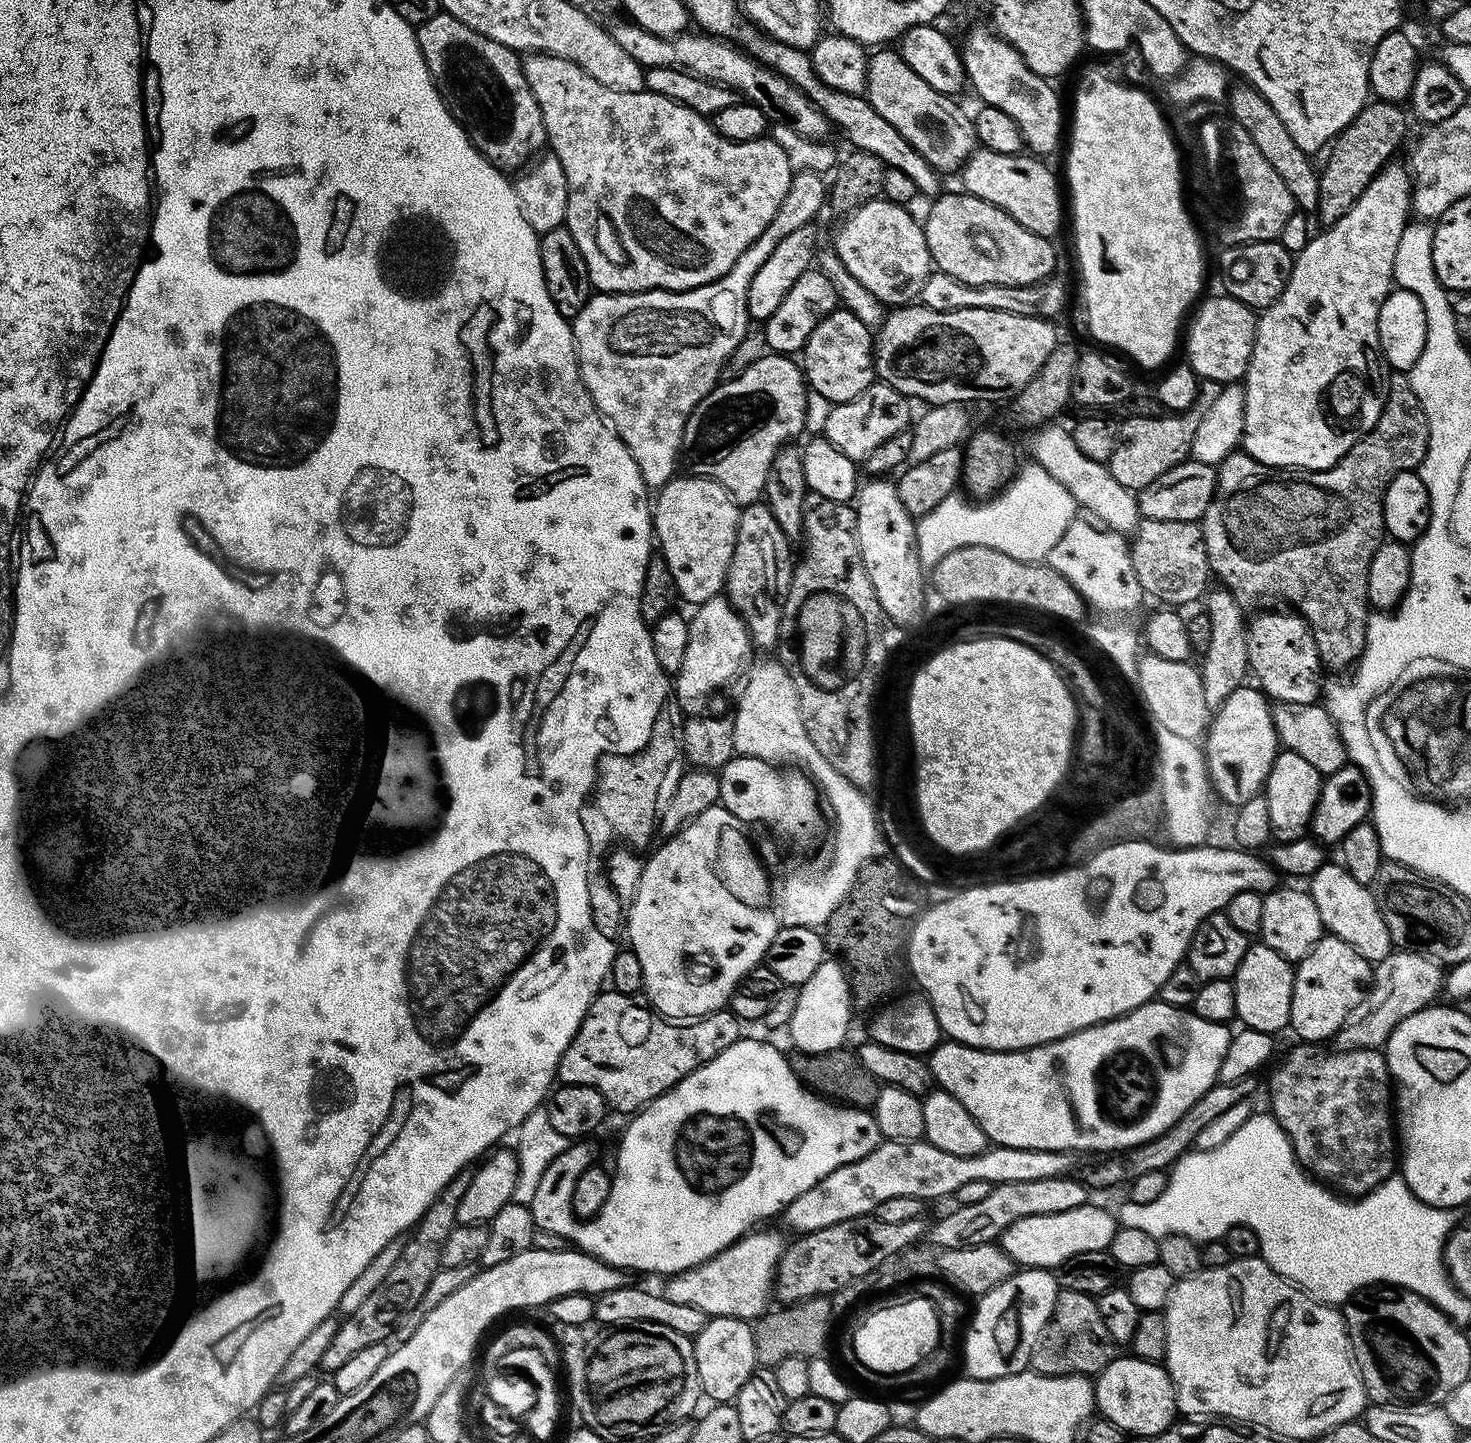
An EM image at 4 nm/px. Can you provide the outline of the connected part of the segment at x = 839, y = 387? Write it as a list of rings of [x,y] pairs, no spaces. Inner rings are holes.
[[[837,310],[818,322],[802,349],[802,371],[811,391],[822,394],[829,405],[850,402],[877,379],[874,332],[852,312]]]

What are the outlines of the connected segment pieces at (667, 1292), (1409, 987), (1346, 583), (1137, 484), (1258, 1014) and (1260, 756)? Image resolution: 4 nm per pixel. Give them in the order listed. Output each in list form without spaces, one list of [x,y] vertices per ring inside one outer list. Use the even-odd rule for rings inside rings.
[[[753,1230],[743,1236],[740,1239],[734,1241],[733,1244],[726,1250],[722,1250],[717,1256],[712,1256],[706,1262],[702,1262],[697,1268],[688,1268],[684,1272],[677,1272],[675,1276],[669,1276],[663,1281],[664,1288],[662,1288],[662,1295],[670,1302],[678,1302],[682,1306],[694,1306],[694,1310],[702,1310],[705,1317],[711,1318],[713,1316],[729,1316],[730,1318],[738,1318],[739,1320],[747,1320],[749,1322],[755,1321],[757,1318],[764,1315],[769,1311],[770,1304],[768,1304],[768,1296],[773,1295],[774,1281],[776,1278],[776,1268],[780,1265],[780,1260],[784,1257],[784,1250],[786,1247],[786,1240],[783,1240],[776,1232],[760,1232],[764,1230]]]
[[[1393,950],[1374,964],[1372,982],[1364,1001],[1335,1034],[1334,1044],[1341,1052],[1355,1048],[1383,1049],[1398,1022],[1406,1022],[1410,1014],[1429,1007],[1441,995],[1446,972],[1431,956],[1411,950]]]
[[[1396,374],[1391,377],[1386,388],[1386,399],[1384,409],[1378,418],[1378,422],[1368,432],[1363,440],[1349,450],[1333,468],[1325,468],[1322,472],[1306,472],[1293,470],[1291,468],[1271,468],[1265,464],[1257,463],[1253,456],[1243,450],[1235,450],[1218,465],[1216,493],[1209,508],[1205,510],[1202,519],[1204,530],[1204,541],[1206,542],[1206,554],[1208,555],[1208,566],[1213,577],[1221,580],[1219,582],[1239,602],[1244,610],[1256,608],[1263,609],[1272,606],[1275,600],[1285,600],[1285,605],[1291,606],[1303,616],[1305,622],[1312,629],[1312,634],[1317,640],[1320,663],[1325,669],[1348,668],[1351,669],[1356,661],[1364,655],[1364,644],[1366,642],[1367,622],[1370,615],[1368,602],[1368,575],[1370,574],[1371,559],[1378,550],[1380,544],[1385,543],[1386,533],[1384,531],[1384,515],[1382,514],[1382,502],[1386,494],[1386,486],[1394,482],[1399,472],[1411,472],[1419,469],[1428,452],[1428,424],[1426,414],[1423,412],[1422,402],[1418,394],[1414,394],[1412,385],[1409,384],[1407,375]]]
[[[1200,380],[1196,403],[1188,411],[1160,414],[1164,416],[1132,416],[1129,420],[1119,421],[1114,454],[1107,463],[1114,482],[1124,488],[1147,490],[1172,467],[1188,460],[1198,422],[1202,422],[1206,410],[1210,410],[1210,405],[1217,400],[1218,394],[1222,394],[1223,389],[1223,384],[1213,380]]]
[[[1262,942],[1249,943],[1246,958],[1238,966],[1234,977],[1236,985],[1236,1016],[1245,1028],[1279,1034],[1289,1027],[1290,1002],[1294,994],[1293,961],[1288,960],[1278,950],[1270,950]]]
[[[1241,686],[1234,690],[1232,694],[1224,702],[1219,709],[1214,712],[1210,723],[1206,729],[1206,739],[1208,741],[1204,746],[1208,751],[1208,759],[1206,765],[1208,767],[1208,779],[1211,787],[1214,789],[1215,795],[1220,795],[1226,803],[1232,806],[1239,806],[1261,795],[1263,786],[1268,780],[1268,775],[1272,769],[1278,755],[1278,741],[1276,739],[1276,727],[1272,721],[1273,705],[1270,703],[1268,696],[1261,691],[1259,687]]]

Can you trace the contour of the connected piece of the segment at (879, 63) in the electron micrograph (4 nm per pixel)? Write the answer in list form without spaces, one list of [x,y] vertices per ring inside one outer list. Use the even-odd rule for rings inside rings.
[[[881,47],[867,57],[866,99],[902,138],[906,138],[906,142],[910,142],[910,146],[914,146],[914,150],[918,150],[918,154],[922,154],[922,158],[926,158],[930,167],[941,174],[959,173],[978,148],[973,117],[967,116],[953,97],[934,90],[934,86],[926,86],[926,82],[906,66],[899,51],[890,49]]]

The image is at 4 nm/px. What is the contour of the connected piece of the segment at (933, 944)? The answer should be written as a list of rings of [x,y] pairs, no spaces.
[[[1146,840],[1143,844],[1127,844],[1124,847],[1112,848],[1097,856],[1092,864],[1078,872],[1052,880],[1039,880],[1036,883],[1009,885],[1001,888],[985,888],[968,895],[956,897],[951,903],[936,908],[935,911],[921,911],[916,925],[910,929],[908,952],[911,967],[919,973],[925,991],[923,995],[933,1006],[933,1013],[940,1023],[941,1033],[949,1041],[958,1044],[969,1044],[971,1048],[986,1048],[990,1052],[1010,1052],[1021,1048],[1036,1048],[1039,1044],[1053,1044],[1095,1024],[1118,1017],[1141,1008],[1157,995],[1160,987],[1170,978],[1177,967],[1185,963],[1188,947],[1194,938],[1194,930],[1210,914],[1224,912],[1230,898],[1243,892],[1273,892],[1281,883],[1282,876],[1271,859],[1264,860],[1255,851],[1245,851],[1237,846],[1230,848],[1159,848],[1154,842]]]

